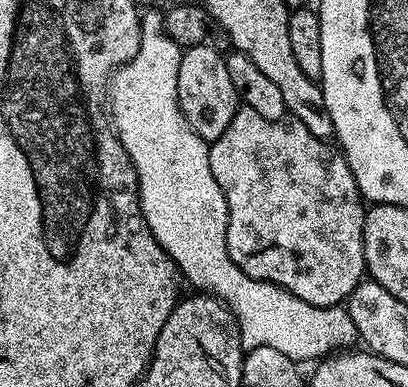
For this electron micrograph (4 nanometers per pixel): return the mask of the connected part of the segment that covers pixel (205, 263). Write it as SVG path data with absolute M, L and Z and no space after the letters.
M148 24L148 36L140 40L138 54L127 64L116 69L110 81L110 100L116 103L114 128L120 138L120 145L128 151L136 171L140 211L152 231L152 236L166 250L166 254L180 270L181 277L193 284L193 289L223 300L236 317L240 326L240 344L244 349L271 346L286 354L286 358L303 362L319 361L341 350L352 350L361 343L354 320L347 307L319 308L310 302L302 302L285 288L265 280L250 278L232 261L226 246L228 229L228 207L224 191L218 186L210 170L209 145L191 128L178 102L178 66L180 65L180 45L164 33L164 24Z

